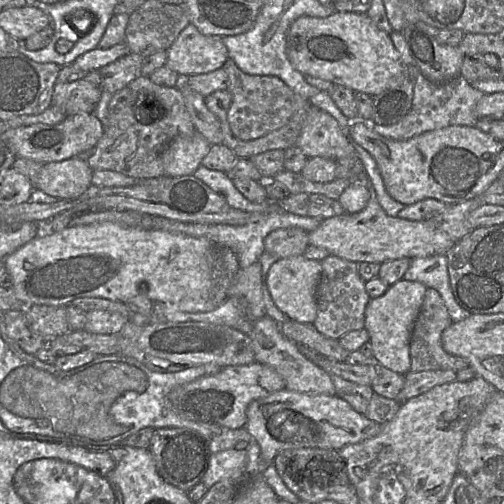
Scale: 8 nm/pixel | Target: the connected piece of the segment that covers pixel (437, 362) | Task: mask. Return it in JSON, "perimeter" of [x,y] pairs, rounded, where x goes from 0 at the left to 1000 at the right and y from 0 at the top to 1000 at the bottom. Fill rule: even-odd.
{"perimeter":[[[847,571],[837,609],[823,637],[813,673],[813,736],[899,734],[909,738],[911,734],[931,726],[927,712],[895,704],[877,688],[877,659],[897,641],[895,629],[873,583],[863,573]]]}

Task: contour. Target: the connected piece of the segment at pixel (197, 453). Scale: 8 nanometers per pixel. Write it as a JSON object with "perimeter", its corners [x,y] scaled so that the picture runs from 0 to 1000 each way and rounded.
{"perimeter":[[[359,847],[308,851],[296,891],[317,946],[371,980],[383,964],[401,956],[419,907],[413,875],[391,857]]]}

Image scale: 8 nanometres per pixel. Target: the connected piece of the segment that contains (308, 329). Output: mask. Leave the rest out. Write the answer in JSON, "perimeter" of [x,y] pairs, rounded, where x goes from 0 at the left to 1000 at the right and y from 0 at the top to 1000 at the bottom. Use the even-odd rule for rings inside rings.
{"perimeter":[[[571,633],[554,641],[558,659],[591,685],[605,685],[653,712],[685,718],[694,698],[683,692],[671,675],[635,661],[621,641],[597,641]]]}

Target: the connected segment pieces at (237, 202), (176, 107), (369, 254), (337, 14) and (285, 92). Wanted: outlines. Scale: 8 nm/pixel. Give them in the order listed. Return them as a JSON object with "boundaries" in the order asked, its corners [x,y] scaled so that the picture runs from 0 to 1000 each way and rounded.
{"boundaries":[[[[399,325],[383,347],[415,369],[427,383],[438,387],[462,413],[508,423],[524,423],[534,413],[530,397],[504,403],[486,393],[448,341],[417,337]]],[[[280,149],[224,187],[212,252],[173,323],[185,339],[220,337],[272,355],[323,349],[321,300],[345,274],[389,262],[357,173],[317,171]]],[[[722,329],[718,339],[718,361],[726,365],[734,381],[726,411],[702,425],[683,423],[639,437],[625,456],[613,460],[613,486],[641,492],[655,506],[696,520],[758,524],[796,512],[843,512],[883,504],[907,480],[873,456],[859,435],[812,438],[770,429],[746,397],[744,381],[722,343]]],[[[665,22],[649,36],[597,32],[569,62],[571,117],[589,141],[736,192],[760,183],[800,137],[774,67],[754,60],[726,26]]],[[[452,115],[440,133],[450,149],[450,177],[460,188],[452,216],[452,244],[460,264],[476,278],[492,280],[528,268],[563,250],[581,226],[613,212],[613,198],[577,179],[548,151],[494,149],[478,141]]]]}

